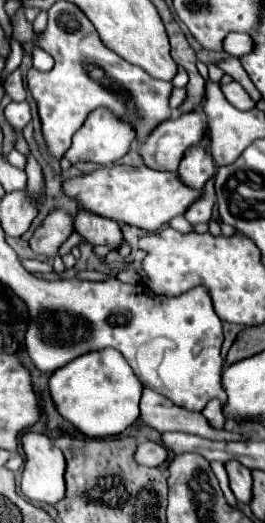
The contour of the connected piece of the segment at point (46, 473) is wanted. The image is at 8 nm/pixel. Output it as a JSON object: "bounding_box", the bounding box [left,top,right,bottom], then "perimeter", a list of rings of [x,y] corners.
{"bounding_box":[22,433,64,505],"perimeter":[[[24,433],[22,447],[26,453],[22,473],[22,495],[34,503],[56,505],[64,499],[64,455],[62,451],[40,433]]]}

